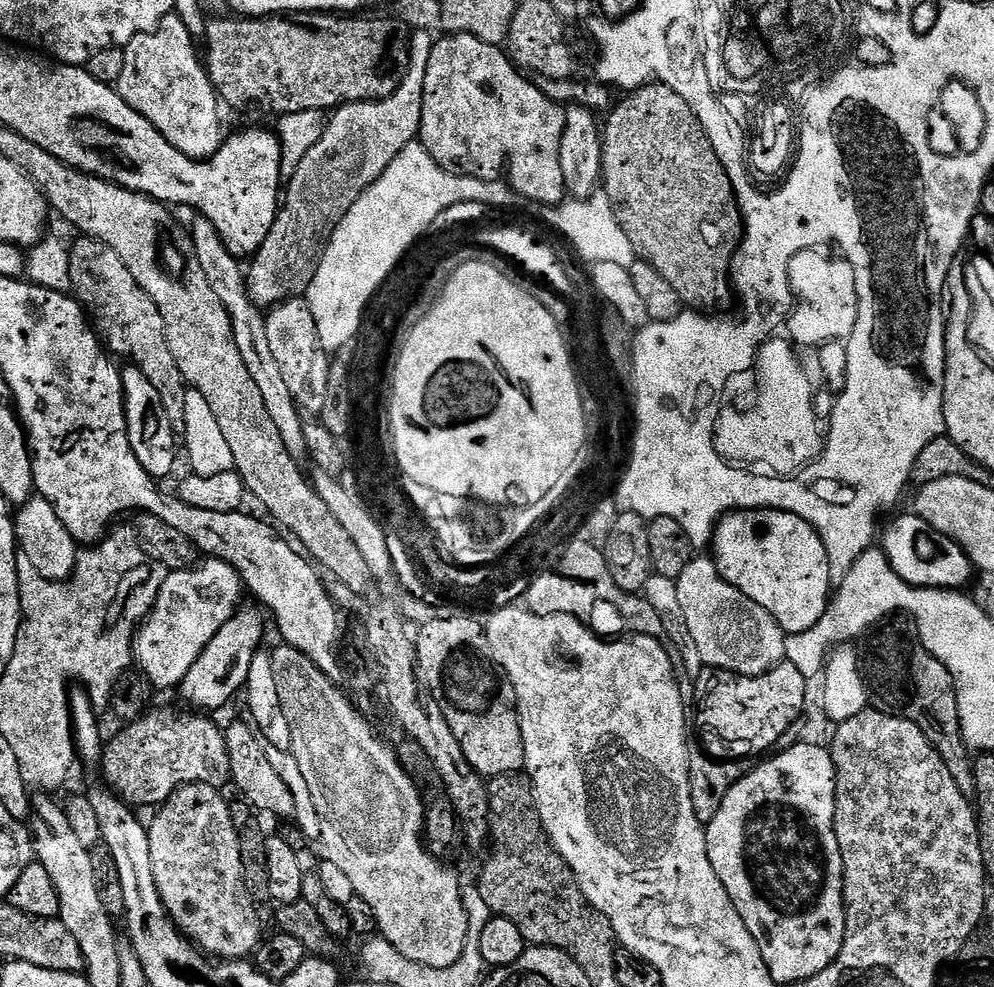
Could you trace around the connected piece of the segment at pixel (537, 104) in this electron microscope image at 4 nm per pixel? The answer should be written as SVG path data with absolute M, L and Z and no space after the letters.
M461 32L441 37L433 43L430 66L426 66L419 143L448 172L479 180L499 180L505 175L503 172L508 172L507 187L524 196L525 201L533 200L539 206L564 203L560 151L562 130L566 126L565 105L550 99L539 83L531 84L528 81L531 79L512 63L503 47Z

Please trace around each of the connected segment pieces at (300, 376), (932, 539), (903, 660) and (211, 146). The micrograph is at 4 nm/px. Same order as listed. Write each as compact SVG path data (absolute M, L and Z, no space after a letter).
M293 298L275 305L265 315L264 321L271 350L278 361L278 367L282 369L283 378L296 407L304 414L319 414L326 401L330 356L318 338L318 326L314 326L314 314L310 314L307 299Z
M909 514L892 520L882 528L882 547L892 569L914 588L960 590L973 579L974 569L967 554L946 534L934 530L921 516Z
M908 618L882 619L867 628L854 647L869 705L882 714L914 722L914 726L926 734L930 746L938 750L942 762L946 762L946 770L950 770L954 782L958 782L958 790L963 796L975 797L974 756L960 733L956 683L946 665L926 650L915 623Z
M170 15L162 18L155 32L138 34L129 44L124 45L126 63L122 65L122 78L118 78L115 89L120 97L131 108L138 110L146 122L150 122L182 154L186 154L191 160L206 160L214 155L222 143L220 136L220 108L221 101L216 95L214 86L208 77L207 67L202 63L202 56L196 53L197 41L186 30L182 18L178 15Z

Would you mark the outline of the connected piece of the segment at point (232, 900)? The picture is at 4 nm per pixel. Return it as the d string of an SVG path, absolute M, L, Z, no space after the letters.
M187 784L168 799L165 804L157 807L157 817L149 825L148 837L150 838L150 866L154 866L154 882L158 886L158 894L170 914L170 918L176 923L176 927L200 949L201 952L209 957L218 960L242 960L251 957L251 952L260 944L260 920L256 917L258 905L253 900L248 887L244 881L244 867L242 866L242 850L240 849L240 833L237 832L232 821L232 810L229 801L224 801L221 789L210 786L209 784Z

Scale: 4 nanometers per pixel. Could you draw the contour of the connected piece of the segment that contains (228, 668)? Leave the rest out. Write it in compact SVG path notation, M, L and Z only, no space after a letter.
M241 607L236 615L230 618L230 622L226 622L226 626L222 626L222 630L218 630L218 634L210 638L206 650L198 654L198 662L190 666L178 689L179 695L184 695L184 700L188 703L185 705L195 706L208 714L216 714L219 708L226 707L239 692L241 695L245 691L250 662L254 662L256 653L261 651L263 645L260 643L264 640L265 613L259 607L256 608Z

